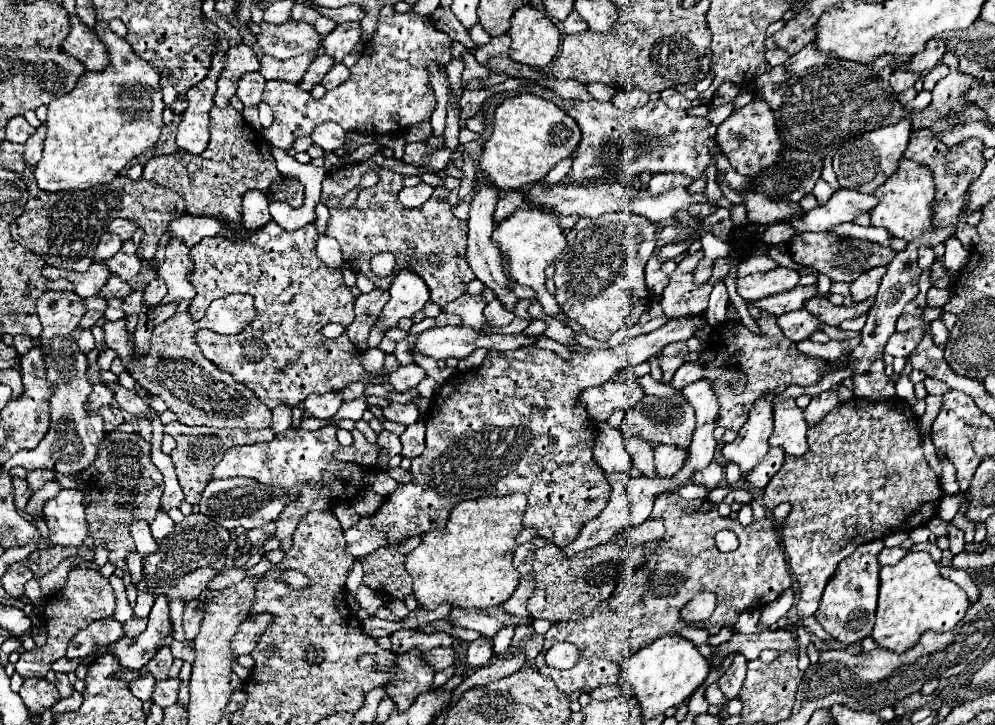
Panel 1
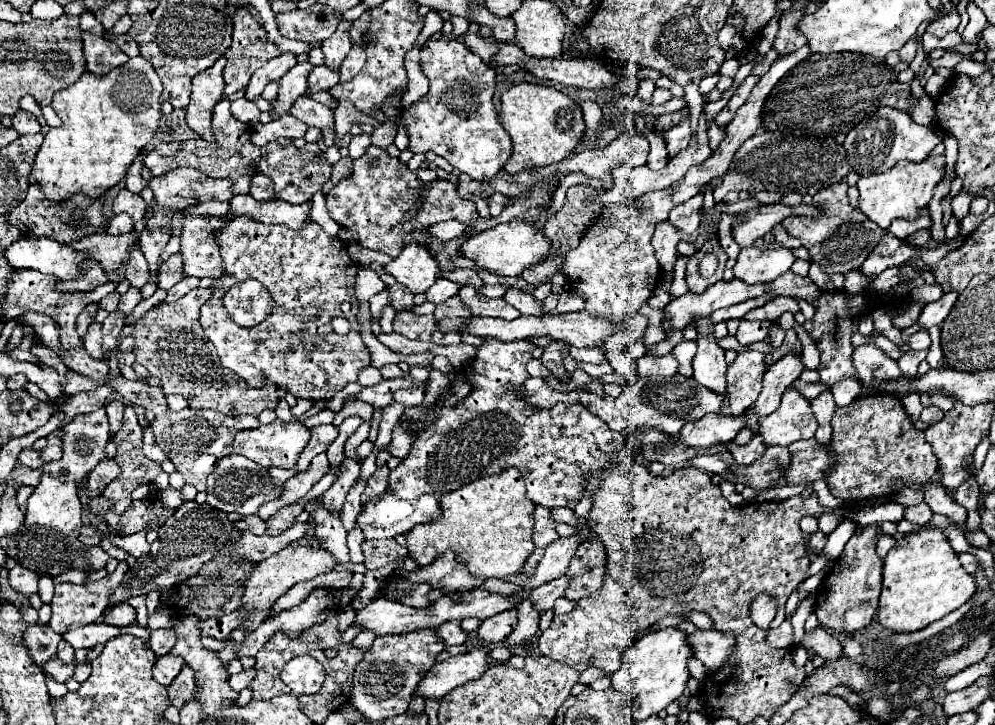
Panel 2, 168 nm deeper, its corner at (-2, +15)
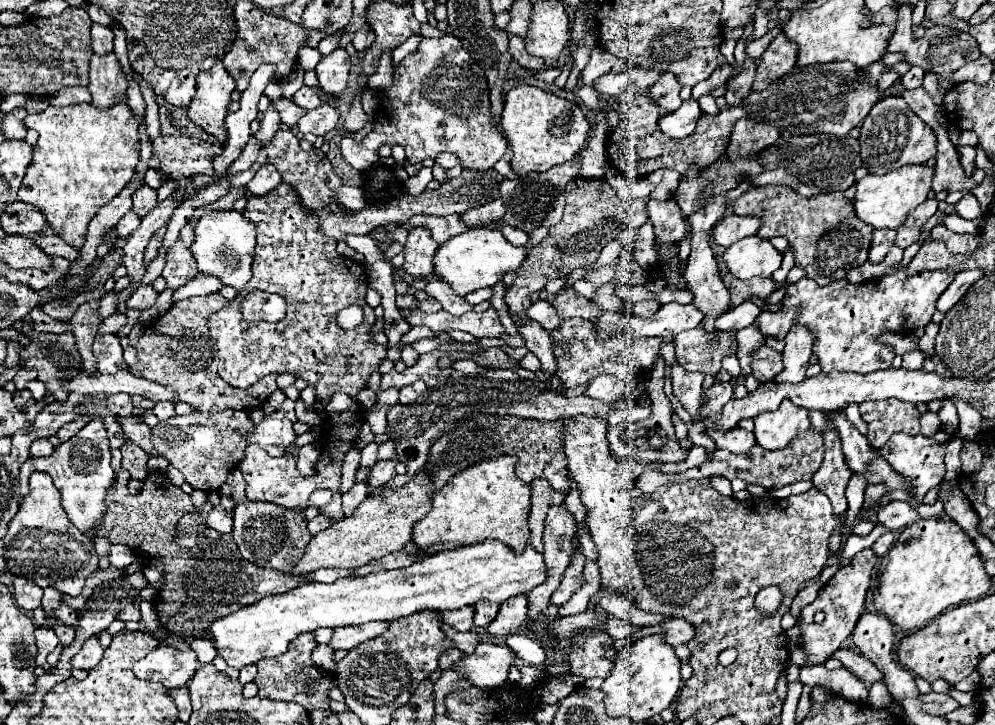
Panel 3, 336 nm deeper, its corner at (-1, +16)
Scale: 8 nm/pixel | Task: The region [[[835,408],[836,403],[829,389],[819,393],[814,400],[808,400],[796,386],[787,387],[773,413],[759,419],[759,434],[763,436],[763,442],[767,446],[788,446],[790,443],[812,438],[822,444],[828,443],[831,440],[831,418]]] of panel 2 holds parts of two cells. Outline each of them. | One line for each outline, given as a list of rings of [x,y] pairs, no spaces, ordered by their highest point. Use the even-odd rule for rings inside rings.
[[[787,387],[773,413],[759,419],[759,434],[767,446],[788,446],[814,438],[818,424],[810,400],[796,389]]]
[[[828,389],[826,392],[819,393],[818,397],[810,400],[812,412],[816,417],[818,424],[814,439],[823,443],[828,443],[831,440],[831,418],[836,408],[836,403],[831,391]]]

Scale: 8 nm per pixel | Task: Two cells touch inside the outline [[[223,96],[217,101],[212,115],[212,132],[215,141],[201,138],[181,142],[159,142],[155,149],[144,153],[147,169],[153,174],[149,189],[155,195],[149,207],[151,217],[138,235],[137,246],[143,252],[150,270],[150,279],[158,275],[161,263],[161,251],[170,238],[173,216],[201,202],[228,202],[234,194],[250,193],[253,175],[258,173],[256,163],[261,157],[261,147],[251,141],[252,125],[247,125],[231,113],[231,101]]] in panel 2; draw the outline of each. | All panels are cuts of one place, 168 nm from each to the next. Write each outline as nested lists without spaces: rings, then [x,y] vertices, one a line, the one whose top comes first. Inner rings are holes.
[[[223,96],[213,109],[212,132],[215,141],[208,142],[195,138],[181,142],[159,142],[155,149],[144,153],[145,165],[153,176],[172,172],[179,167],[198,169],[206,177],[232,181],[231,191],[234,194],[250,193],[251,179],[258,173],[255,166],[261,157],[261,147],[251,141],[252,125],[239,121],[231,113],[232,102],[227,98]]]
[[[179,167],[172,172],[162,173],[159,176],[153,176],[149,182],[149,189],[155,195],[152,206],[149,207],[151,217],[148,217],[147,225],[138,235],[137,246],[143,252],[150,270],[150,279],[158,275],[161,263],[161,251],[165,249],[170,238],[170,230],[173,216],[189,208],[190,205],[197,205],[201,202],[218,201],[228,202],[234,193],[232,193],[232,181],[229,179],[213,179],[206,177],[198,169]]]

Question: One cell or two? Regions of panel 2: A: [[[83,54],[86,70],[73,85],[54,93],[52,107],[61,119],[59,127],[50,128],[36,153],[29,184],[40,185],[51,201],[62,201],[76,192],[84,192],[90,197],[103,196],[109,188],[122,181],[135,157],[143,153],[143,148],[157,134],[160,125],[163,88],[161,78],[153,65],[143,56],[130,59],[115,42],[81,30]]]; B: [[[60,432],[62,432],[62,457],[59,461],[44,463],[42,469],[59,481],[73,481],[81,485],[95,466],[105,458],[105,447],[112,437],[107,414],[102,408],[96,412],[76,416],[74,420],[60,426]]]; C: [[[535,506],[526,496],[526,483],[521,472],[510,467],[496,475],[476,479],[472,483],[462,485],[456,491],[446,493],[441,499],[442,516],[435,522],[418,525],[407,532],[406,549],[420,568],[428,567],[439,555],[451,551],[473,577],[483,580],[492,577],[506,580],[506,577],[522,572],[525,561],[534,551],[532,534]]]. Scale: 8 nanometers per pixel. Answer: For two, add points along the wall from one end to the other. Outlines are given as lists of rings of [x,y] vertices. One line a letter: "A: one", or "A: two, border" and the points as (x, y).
A: two, border (129, 60), (101, 75), (95, 75), (85, 70)
B: one
C: one

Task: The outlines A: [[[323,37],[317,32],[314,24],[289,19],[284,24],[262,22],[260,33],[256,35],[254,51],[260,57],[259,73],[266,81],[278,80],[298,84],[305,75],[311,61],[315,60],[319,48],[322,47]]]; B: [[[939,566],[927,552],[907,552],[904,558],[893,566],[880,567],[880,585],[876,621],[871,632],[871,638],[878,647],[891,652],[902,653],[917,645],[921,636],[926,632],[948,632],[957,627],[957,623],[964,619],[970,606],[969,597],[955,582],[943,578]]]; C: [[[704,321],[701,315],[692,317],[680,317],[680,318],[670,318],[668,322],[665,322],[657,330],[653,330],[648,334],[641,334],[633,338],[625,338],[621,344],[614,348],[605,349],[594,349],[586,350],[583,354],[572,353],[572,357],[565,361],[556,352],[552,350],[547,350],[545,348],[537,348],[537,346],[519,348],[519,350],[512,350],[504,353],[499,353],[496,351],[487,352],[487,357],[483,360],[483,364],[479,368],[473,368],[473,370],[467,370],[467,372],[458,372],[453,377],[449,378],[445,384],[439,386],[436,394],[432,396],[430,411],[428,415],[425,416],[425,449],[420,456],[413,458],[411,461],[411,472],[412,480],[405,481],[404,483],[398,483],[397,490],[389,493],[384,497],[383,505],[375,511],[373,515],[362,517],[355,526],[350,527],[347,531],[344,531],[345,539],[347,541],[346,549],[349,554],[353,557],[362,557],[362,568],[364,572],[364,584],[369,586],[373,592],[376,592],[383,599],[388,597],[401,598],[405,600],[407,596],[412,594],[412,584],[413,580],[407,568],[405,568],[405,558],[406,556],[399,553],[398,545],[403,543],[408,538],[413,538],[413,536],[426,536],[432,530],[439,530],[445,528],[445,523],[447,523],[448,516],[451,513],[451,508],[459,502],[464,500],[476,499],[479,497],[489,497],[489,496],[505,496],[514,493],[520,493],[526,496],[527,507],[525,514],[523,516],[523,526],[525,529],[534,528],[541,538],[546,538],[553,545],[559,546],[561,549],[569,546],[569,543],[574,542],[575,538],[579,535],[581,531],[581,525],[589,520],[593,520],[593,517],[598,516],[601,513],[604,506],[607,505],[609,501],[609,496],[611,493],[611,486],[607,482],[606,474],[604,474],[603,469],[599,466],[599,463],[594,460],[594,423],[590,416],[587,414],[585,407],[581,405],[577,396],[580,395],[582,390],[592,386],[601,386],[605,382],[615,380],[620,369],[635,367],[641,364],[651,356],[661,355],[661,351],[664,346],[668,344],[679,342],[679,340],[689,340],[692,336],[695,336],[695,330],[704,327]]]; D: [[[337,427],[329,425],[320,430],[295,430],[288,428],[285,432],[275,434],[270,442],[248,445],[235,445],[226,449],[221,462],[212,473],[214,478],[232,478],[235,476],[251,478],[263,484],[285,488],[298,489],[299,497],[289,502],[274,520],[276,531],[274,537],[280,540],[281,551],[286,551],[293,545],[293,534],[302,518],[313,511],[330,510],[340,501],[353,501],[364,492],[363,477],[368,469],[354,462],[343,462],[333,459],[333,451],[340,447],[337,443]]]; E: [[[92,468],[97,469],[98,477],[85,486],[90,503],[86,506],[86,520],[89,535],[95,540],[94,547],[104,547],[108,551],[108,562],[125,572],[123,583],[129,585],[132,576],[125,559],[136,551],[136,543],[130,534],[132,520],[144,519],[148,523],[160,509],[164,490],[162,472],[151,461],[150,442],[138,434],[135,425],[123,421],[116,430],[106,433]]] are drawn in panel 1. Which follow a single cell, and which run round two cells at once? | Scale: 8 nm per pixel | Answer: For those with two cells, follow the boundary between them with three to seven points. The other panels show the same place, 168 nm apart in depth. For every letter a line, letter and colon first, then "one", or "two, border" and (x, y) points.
A: two, border (317, 51), (307, 51), (287, 59), (279, 59), (264, 52), (259, 56)
B: one
C: two, border (397, 545), (384, 545), (362, 557)
D: one
E: one

